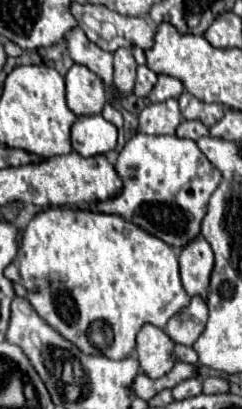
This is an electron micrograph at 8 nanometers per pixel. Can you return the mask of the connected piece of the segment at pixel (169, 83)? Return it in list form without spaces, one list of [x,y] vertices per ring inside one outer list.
[[[161,74],[157,84],[153,86],[153,90],[149,94],[149,100],[151,102],[163,102],[167,98],[179,98],[181,92],[183,92],[183,84],[177,78]]]

